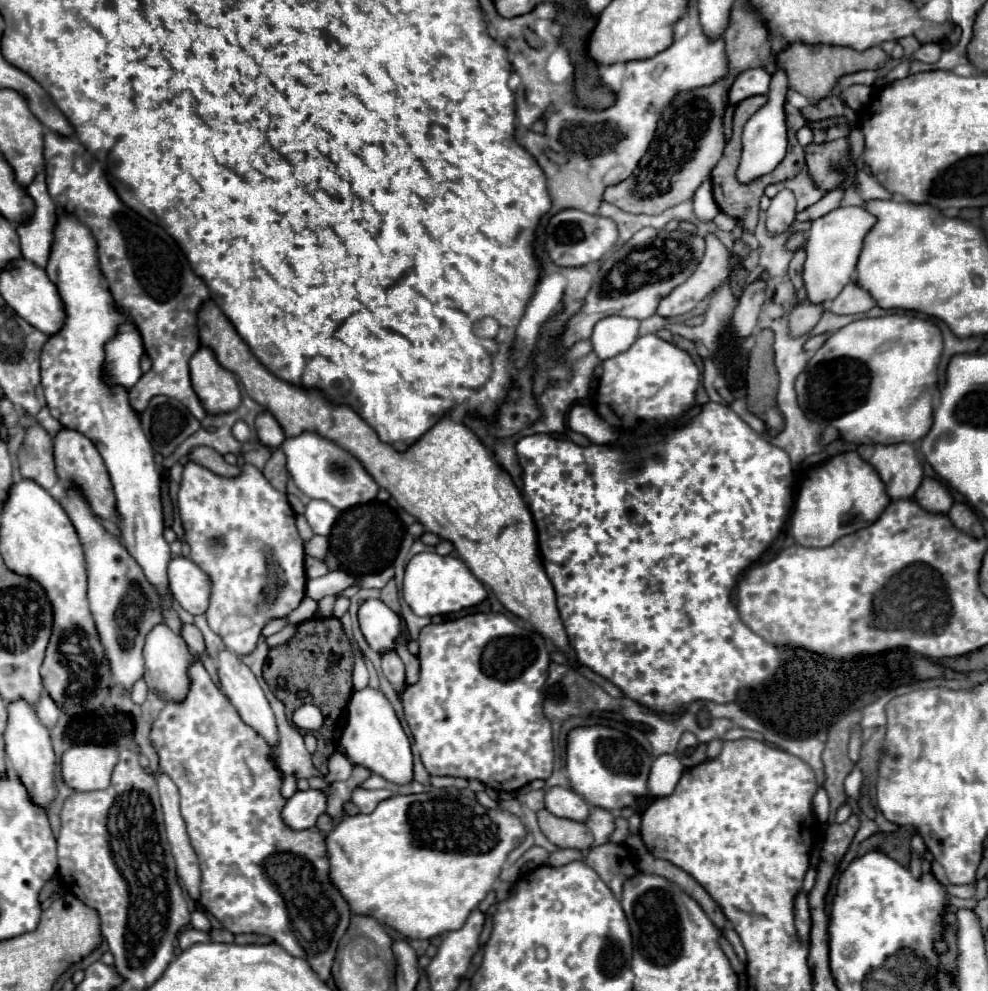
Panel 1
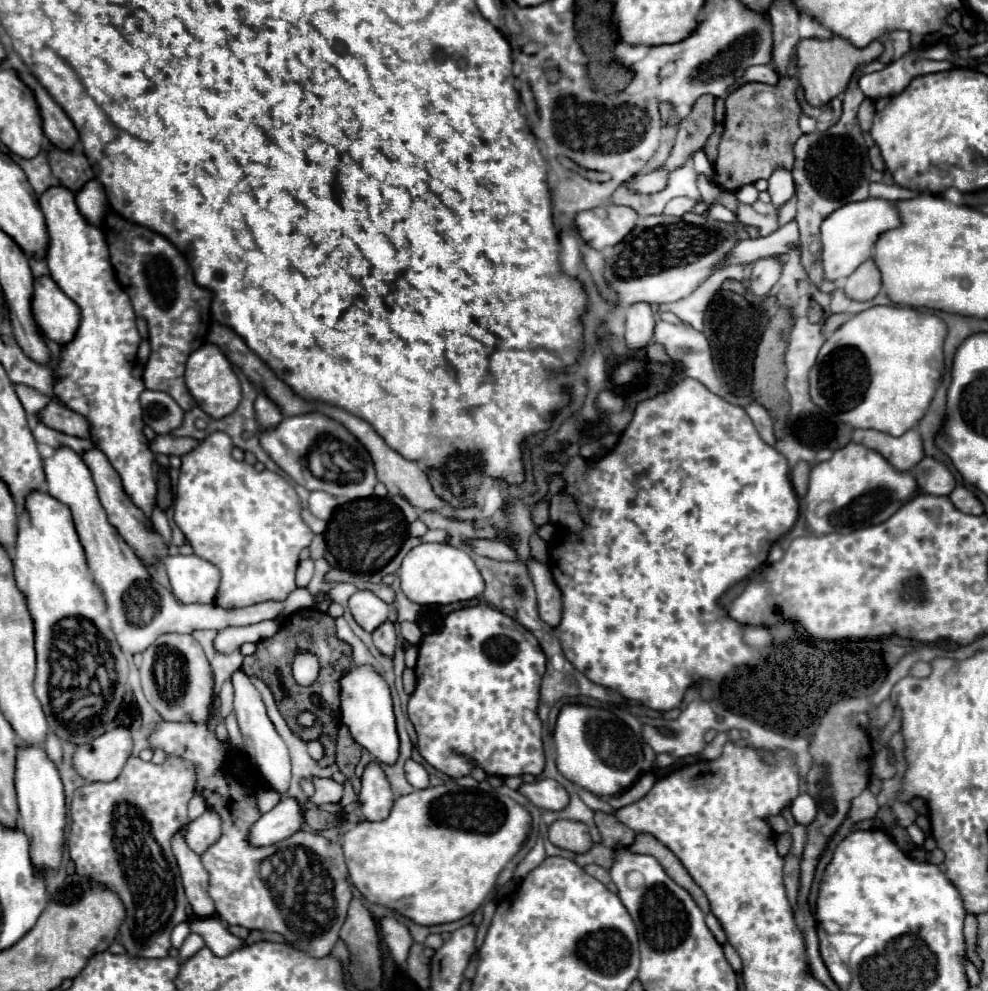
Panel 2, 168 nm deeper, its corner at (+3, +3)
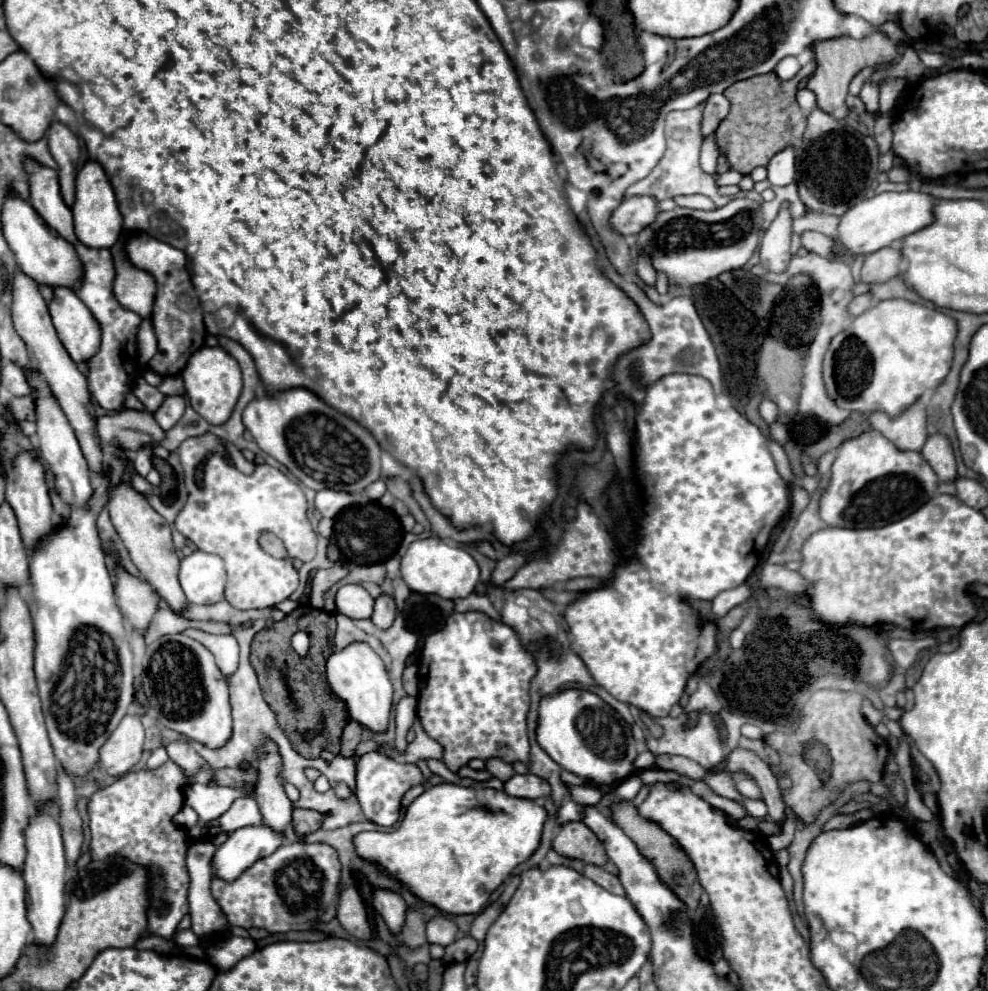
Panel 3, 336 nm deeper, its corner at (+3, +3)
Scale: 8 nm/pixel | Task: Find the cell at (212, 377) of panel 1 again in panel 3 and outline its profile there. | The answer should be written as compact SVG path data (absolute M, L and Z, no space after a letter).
M204 347L198 349L190 359L184 371L180 373L184 379L186 395L196 413L200 413L208 423L222 425L230 415L242 391L242 375L236 359L232 359L222 347Z

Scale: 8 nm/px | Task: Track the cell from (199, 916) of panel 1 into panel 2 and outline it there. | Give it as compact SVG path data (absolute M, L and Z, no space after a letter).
M218 917L192 919L192 921L190 921L190 929L204 939L206 947L208 947L214 955L220 955L220 957L230 955L232 951L236 951L236 949L240 949L240 947L246 945L240 937L232 935L232 933L226 929L226 925L220 923Z

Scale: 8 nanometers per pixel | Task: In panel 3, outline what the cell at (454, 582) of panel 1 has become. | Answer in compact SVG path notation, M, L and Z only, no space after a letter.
M428 537L414 541L406 555L401 558L400 572L410 591L422 595L440 595L444 599L460 599L474 593L476 585L480 583L480 569L478 563L472 559L468 551L462 547L450 545L440 537Z

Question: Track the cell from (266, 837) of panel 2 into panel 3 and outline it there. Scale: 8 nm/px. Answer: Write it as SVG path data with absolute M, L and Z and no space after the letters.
M264 823L236 829L214 853L212 871L216 877L232 881L258 859L272 855L282 843L284 833Z

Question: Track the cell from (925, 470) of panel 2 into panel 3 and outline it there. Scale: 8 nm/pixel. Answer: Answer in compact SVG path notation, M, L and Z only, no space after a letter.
M944 435L928 437L926 445L922 447L922 457L930 463L934 473L938 475L940 483L948 483L956 479L956 459L950 441Z

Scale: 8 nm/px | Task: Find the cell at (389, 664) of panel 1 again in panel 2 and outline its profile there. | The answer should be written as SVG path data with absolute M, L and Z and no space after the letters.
M384 621L380 627L376 627L376 631L372 633L374 637L374 645L388 657L394 657L394 649L396 649L396 627L392 621Z

